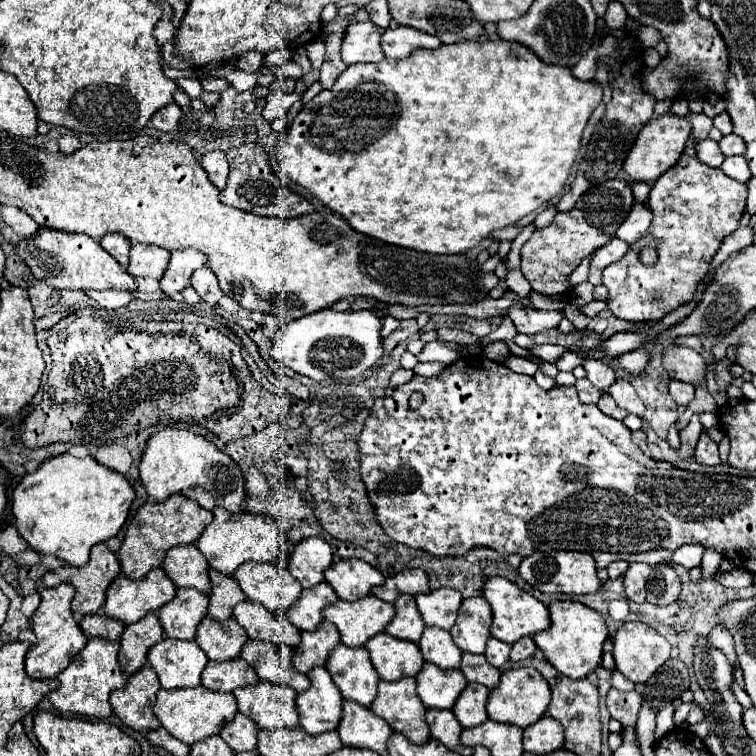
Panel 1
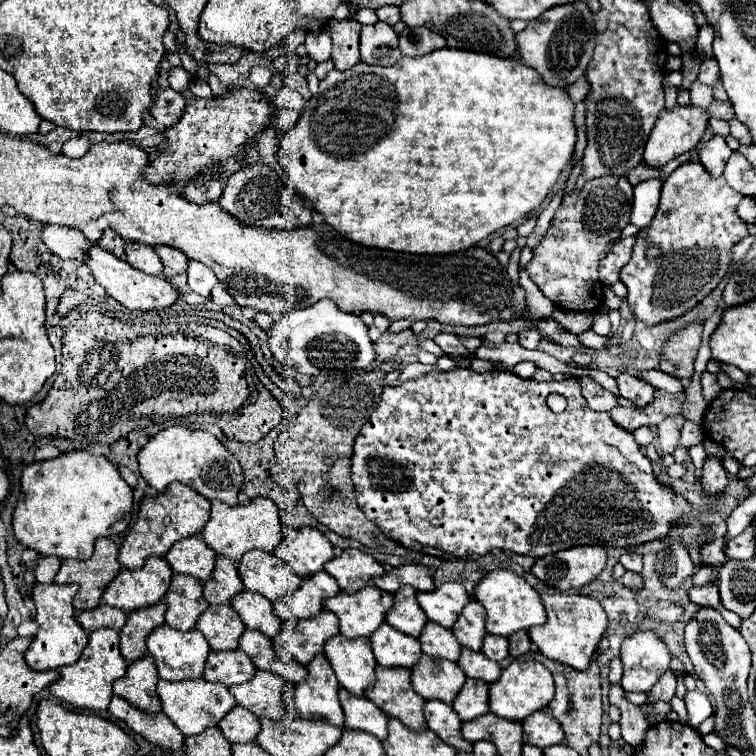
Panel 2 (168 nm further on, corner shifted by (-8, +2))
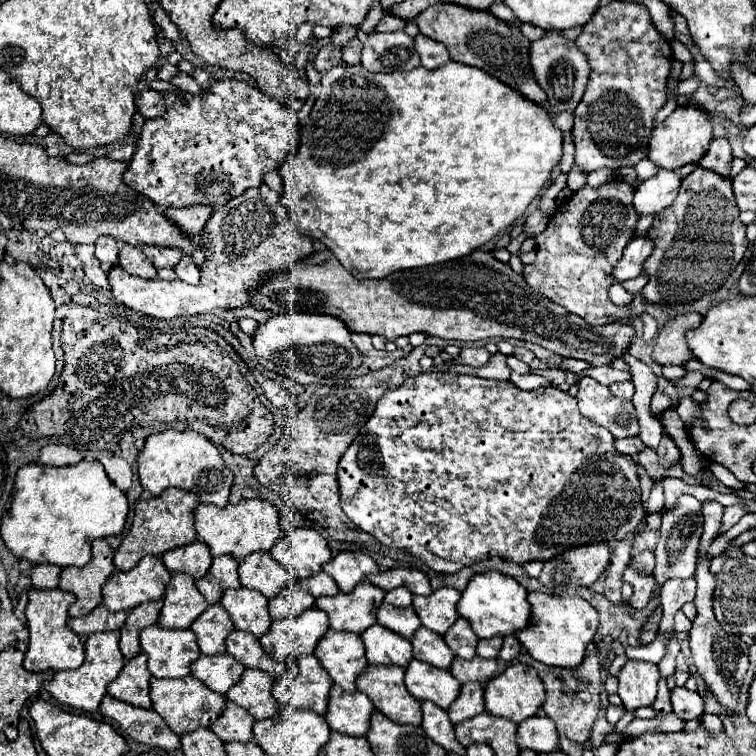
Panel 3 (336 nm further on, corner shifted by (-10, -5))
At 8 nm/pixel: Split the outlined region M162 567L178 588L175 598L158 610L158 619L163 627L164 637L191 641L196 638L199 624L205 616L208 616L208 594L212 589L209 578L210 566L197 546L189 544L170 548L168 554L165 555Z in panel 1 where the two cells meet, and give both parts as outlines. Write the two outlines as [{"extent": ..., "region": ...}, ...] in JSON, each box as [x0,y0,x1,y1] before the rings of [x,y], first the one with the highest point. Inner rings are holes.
[{"extent":[162,544,212,595],"region":[[[195,544],[170,548],[162,567],[177,588],[195,588],[206,595],[212,589],[210,566]]]},{"extent":[158,588,208,641],"region":[[[178,588],[171,602],[158,610],[164,637],[191,641],[196,638],[197,627],[208,616],[208,595],[195,588]]]}]

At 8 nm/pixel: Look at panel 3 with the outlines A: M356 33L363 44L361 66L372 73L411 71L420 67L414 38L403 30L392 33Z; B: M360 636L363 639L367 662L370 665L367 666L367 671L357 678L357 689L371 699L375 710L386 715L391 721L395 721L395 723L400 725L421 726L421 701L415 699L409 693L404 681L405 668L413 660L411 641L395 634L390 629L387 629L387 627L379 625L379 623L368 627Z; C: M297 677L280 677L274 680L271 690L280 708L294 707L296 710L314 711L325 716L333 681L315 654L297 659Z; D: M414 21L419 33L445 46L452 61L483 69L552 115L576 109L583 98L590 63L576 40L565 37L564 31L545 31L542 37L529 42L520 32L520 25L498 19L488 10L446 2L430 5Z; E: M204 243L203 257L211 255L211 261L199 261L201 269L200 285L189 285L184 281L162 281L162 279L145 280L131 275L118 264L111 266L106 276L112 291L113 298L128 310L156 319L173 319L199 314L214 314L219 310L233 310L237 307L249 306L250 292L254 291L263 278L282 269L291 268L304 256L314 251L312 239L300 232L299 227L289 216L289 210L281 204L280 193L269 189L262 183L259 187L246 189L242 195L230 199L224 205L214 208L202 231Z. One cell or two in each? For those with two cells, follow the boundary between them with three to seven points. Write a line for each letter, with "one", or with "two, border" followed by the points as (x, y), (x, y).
A: one
B: two, border (370, 664), (397, 665), (404, 668)
C: one
D: two, border (530, 42), (528, 60), (532, 74), (546, 96), (548, 105), (555, 112)
E: one

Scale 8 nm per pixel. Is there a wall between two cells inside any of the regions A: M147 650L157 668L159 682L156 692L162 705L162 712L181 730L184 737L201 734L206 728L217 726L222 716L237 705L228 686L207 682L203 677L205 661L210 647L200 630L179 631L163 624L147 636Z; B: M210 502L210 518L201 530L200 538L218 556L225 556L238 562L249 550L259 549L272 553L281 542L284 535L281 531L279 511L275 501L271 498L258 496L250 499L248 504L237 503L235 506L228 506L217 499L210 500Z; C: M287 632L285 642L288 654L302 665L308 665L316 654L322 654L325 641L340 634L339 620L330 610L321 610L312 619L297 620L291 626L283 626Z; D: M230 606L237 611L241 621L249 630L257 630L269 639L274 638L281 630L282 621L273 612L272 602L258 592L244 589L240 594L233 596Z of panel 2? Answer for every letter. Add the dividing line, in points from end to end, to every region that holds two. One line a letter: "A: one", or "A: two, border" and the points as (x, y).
A: two, border (201, 677), (196, 679), (177, 679), (175, 681), (160, 679)
B: one
C: one
D: one

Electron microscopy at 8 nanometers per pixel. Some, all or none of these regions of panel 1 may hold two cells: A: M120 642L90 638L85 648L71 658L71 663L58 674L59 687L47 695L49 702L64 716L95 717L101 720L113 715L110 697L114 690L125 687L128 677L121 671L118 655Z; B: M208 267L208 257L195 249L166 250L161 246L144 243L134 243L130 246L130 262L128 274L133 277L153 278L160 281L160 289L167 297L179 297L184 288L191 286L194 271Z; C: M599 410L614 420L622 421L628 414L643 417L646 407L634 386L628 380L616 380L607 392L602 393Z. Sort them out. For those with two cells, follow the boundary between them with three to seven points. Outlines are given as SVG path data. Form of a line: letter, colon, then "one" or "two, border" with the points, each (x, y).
A: one
B: two, border (171, 251), (168, 265), (160, 280)
C: two, border (606, 393), (616, 403), (628, 413)

